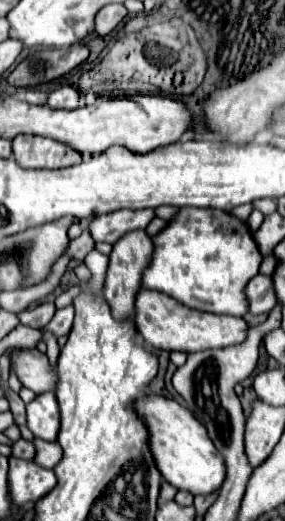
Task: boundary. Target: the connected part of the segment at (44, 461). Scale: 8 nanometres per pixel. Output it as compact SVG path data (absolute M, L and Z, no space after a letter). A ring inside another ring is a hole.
M34 438L34 446L36 446L36 456L34 462L38 462L38 466L42 468L54 468L60 458L62 458L62 448L58 442L44 442Z

